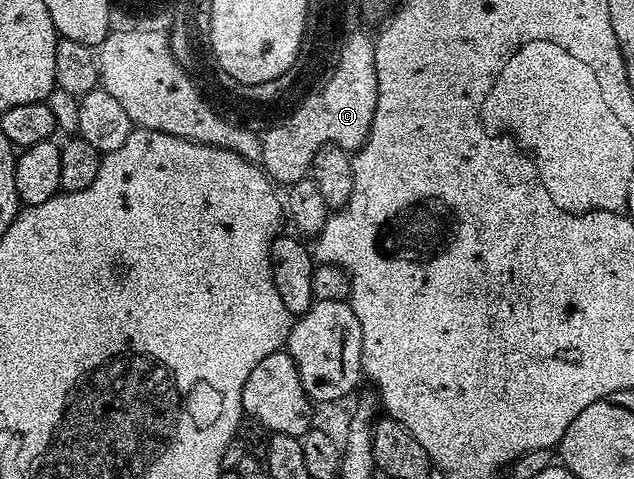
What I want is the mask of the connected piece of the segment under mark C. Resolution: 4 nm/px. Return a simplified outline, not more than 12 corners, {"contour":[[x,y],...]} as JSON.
{"contour":[[348,39],[320,99],[263,132],[273,184],[305,178],[322,145],[352,153],[378,101],[376,44]]}

